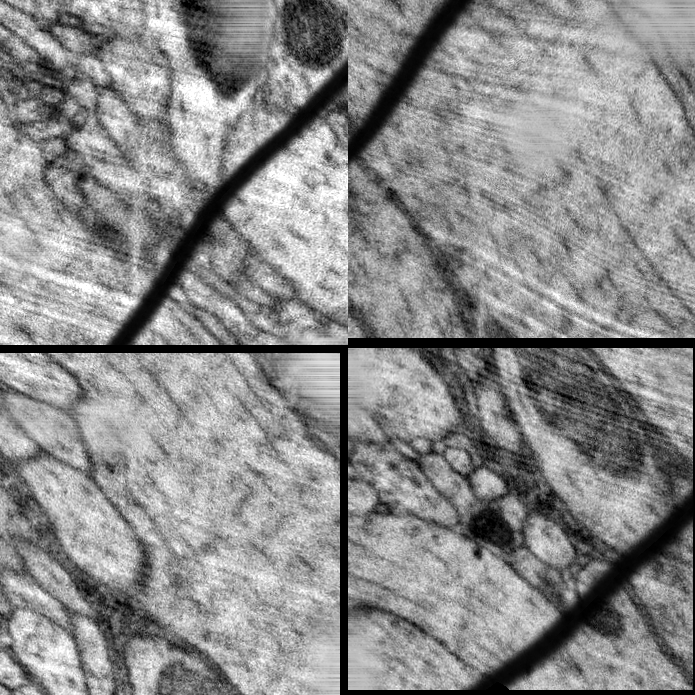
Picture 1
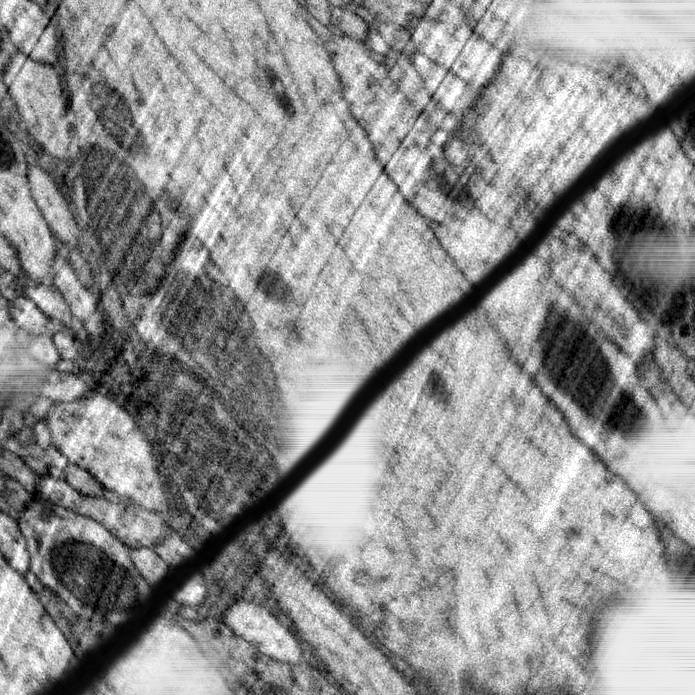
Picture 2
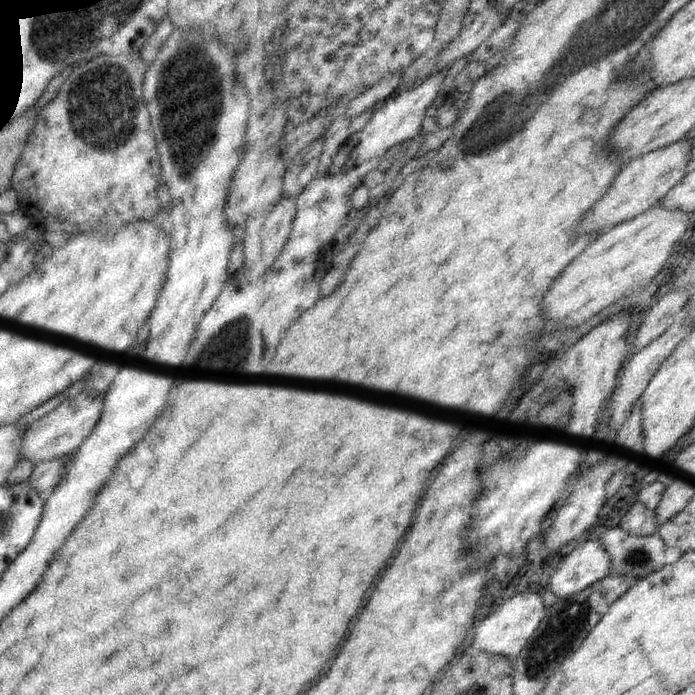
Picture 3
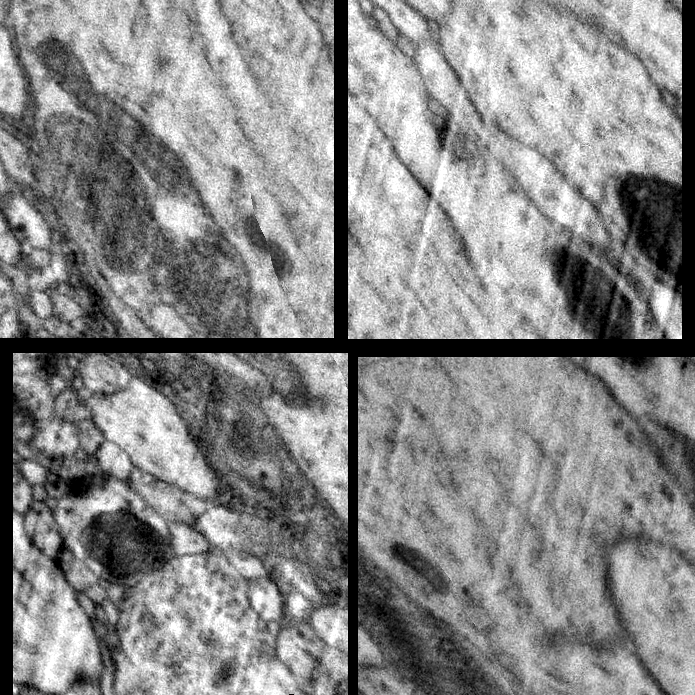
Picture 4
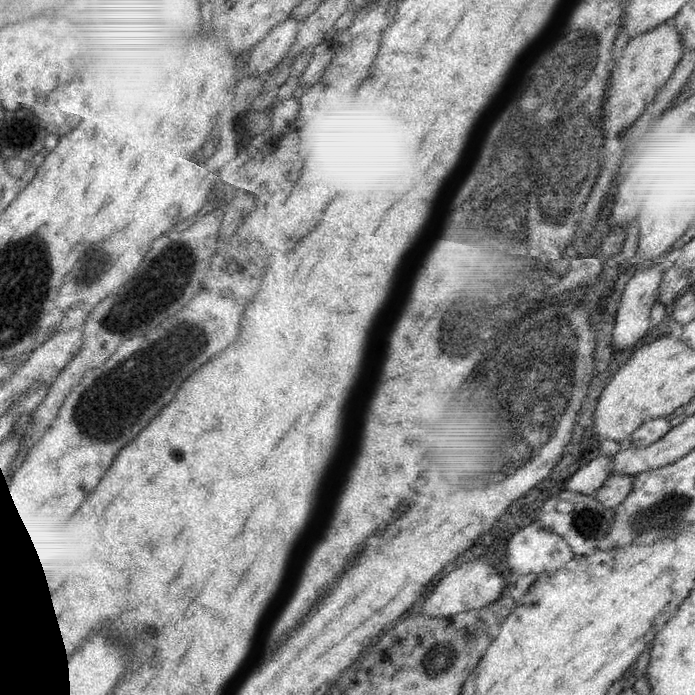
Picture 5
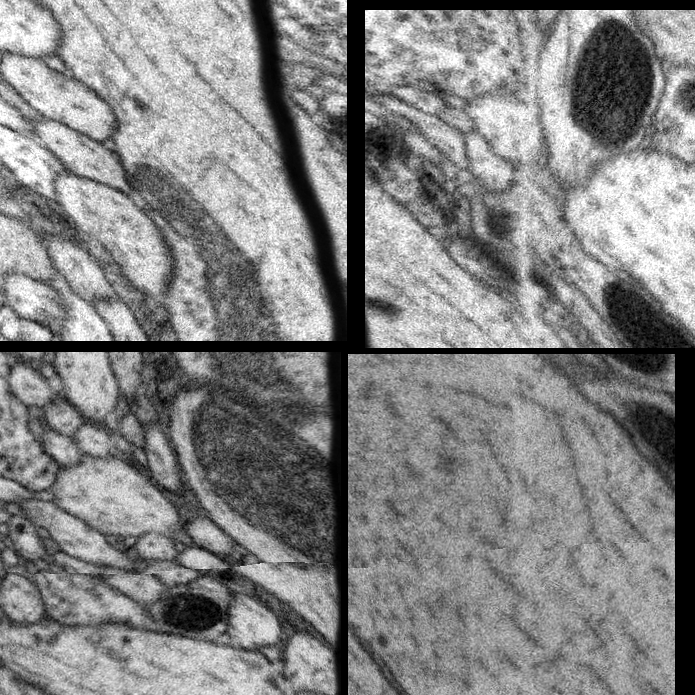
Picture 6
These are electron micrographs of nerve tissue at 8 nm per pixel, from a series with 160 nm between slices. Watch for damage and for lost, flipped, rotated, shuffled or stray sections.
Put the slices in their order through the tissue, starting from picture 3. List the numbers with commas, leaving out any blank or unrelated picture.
3, 1, 6, 5, 2, 4

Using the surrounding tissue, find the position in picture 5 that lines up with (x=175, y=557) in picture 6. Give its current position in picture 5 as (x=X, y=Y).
(x=627, y=449)

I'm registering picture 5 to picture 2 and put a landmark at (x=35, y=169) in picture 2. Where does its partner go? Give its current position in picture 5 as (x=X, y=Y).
(x=670, y=116)

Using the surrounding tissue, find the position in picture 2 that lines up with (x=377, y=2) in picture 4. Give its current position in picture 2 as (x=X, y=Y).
(x=395, y=41)

